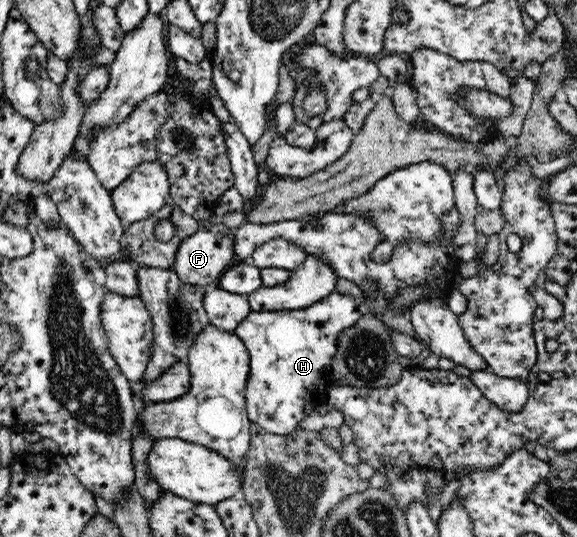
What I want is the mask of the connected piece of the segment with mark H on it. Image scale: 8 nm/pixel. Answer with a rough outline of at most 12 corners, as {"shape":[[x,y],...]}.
{"shape":[[336,291],[250,312],[250,421],[288,435],[326,408],[338,339],[367,312]]}

